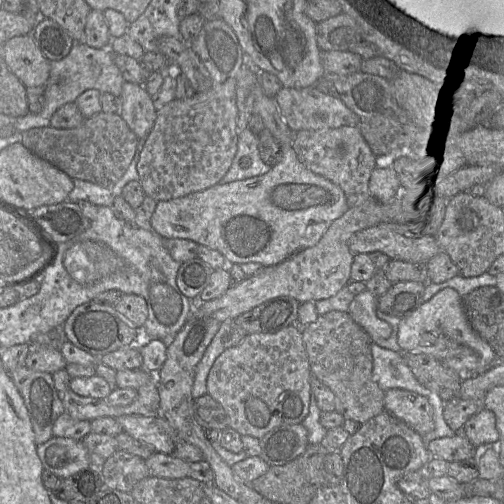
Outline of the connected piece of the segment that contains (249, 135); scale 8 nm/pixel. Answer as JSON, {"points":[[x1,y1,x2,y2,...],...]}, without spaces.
{"points":[[245,128,238,137,238,150,227,173,219,183,226,184,237,180,263,175,272,167,263,162,258,150,258,136]]}

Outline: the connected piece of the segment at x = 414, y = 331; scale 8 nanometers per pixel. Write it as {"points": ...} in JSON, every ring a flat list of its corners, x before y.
{"points":[[451,288,442,289,410,316,401,319,398,344,402,353,433,356,461,377,481,374,497,363,497,352,473,330,466,317,461,296]]}

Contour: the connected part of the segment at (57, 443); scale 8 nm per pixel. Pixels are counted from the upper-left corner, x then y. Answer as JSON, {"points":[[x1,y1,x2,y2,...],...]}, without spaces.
{"points":[[53,436,44,444,37,445,37,454,44,470,59,479,72,476,93,464,82,441,71,438]]}

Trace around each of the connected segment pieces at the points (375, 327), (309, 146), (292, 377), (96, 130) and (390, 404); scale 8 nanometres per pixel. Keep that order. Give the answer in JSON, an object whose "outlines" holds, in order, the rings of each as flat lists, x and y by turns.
{"outlines":[[[365,290,355,295,348,310,348,314,366,331,371,340,385,339,392,333,391,326,377,317,377,309,377,297]],[[357,126,300,130,295,132,293,149,299,161,309,170,327,178,343,190,349,208,359,206,371,198,369,181,376,167,376,156]],[[294,324,274,333,248,334,239,345,225,349,209,372,207,394,224,408,229,418,229,427,241,436,262,439,275,428,302,423,307,417,311,398,311,376,302,327]],[[99,112,78,127,57,129,50,126,25,132,22,144,36,156,48,161,72,179,100,186,113,186,126,172,135,155,139,138,118,113]],[[400,388,385,391,384,410,422,437,434,429,434,408,427,397,416,392]]]}

